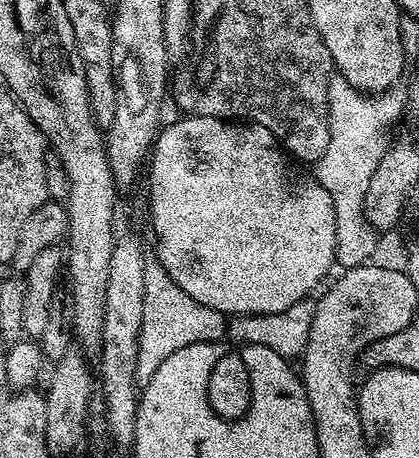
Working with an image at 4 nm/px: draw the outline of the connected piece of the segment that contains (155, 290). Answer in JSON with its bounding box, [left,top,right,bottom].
[138,264,226,383]

